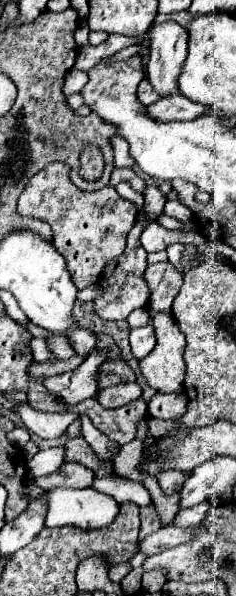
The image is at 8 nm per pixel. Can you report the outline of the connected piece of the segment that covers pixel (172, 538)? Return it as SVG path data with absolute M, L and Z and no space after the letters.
M166 526L150 536L146 536L142 542L140 542L140 552L146 554L146 556L152 556L152 554L160 554L168 548L174 548L178 544L184 544L184 542L190 542L192 536L200 532L200 526L192 528L192 530L180 530L176 526Z

